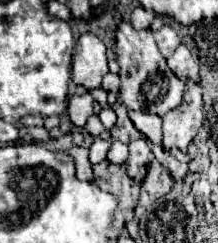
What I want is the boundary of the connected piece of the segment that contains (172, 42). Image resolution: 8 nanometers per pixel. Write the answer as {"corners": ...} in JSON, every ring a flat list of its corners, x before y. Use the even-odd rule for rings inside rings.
{"corners":[[163,25,163,27,155,33,155,41,157,41,159,51,163,53,163,57,173,55,173,51,177,49,177,45,181,43,181,39,177,37,177,33,175,33,169,25]]}

